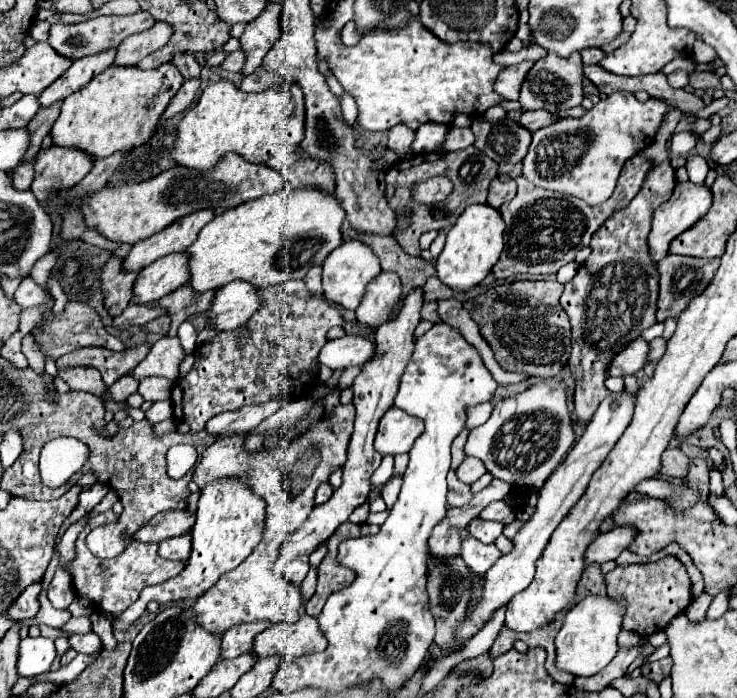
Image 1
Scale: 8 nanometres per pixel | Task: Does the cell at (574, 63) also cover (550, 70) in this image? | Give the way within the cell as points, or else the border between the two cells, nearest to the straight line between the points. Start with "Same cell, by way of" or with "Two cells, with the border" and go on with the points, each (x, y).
Same cell, by way of (562, 68)

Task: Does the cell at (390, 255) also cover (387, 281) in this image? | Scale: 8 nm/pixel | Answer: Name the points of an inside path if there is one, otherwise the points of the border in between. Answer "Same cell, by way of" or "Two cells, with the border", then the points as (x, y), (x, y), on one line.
Two cells, with the border (383, 271), (396, 272), (396, 274), (401, 278), (401, 283), (403, 286), (399, 304), (396, 306), (395, 311), (392, 312), (389, 321)

